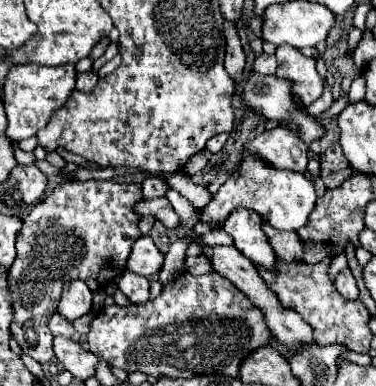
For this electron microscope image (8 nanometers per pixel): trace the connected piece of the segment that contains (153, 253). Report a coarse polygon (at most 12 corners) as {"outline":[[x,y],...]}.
{"outline":[[150,236],[138,238],[128,268],[144,278],[156,276],[164,256]]}

